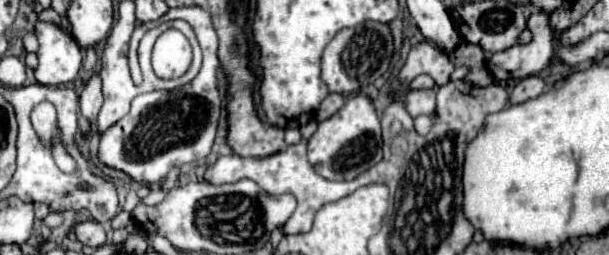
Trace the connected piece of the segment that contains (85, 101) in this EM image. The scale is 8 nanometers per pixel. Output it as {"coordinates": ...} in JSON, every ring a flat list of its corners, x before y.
{"coordinates":[[93,74,91,80,85,84,85,90,79,96,81,114,91,122,91,126,95,126,95,122,97,122,97,114,101,110,101,104,103,104,101,78,99,78,99,74]]}

